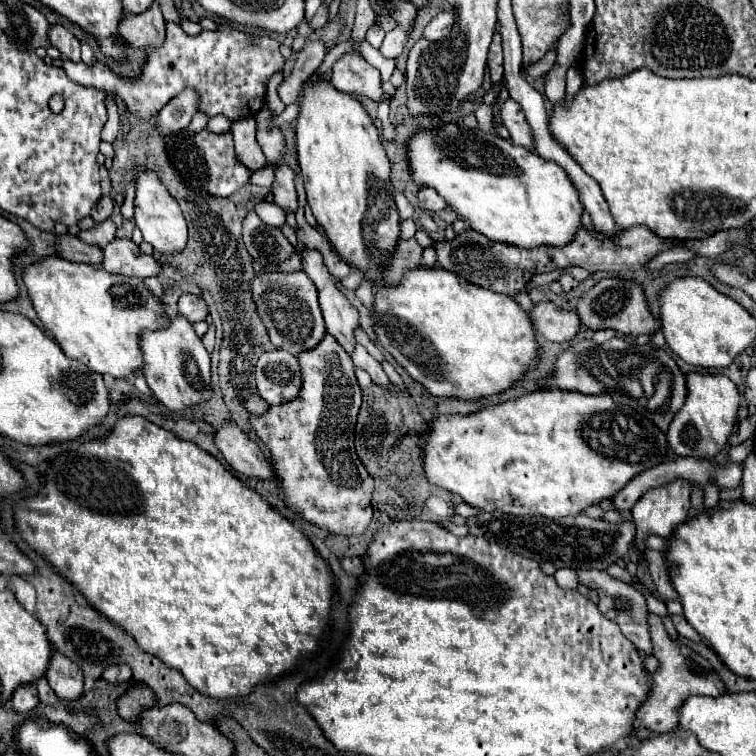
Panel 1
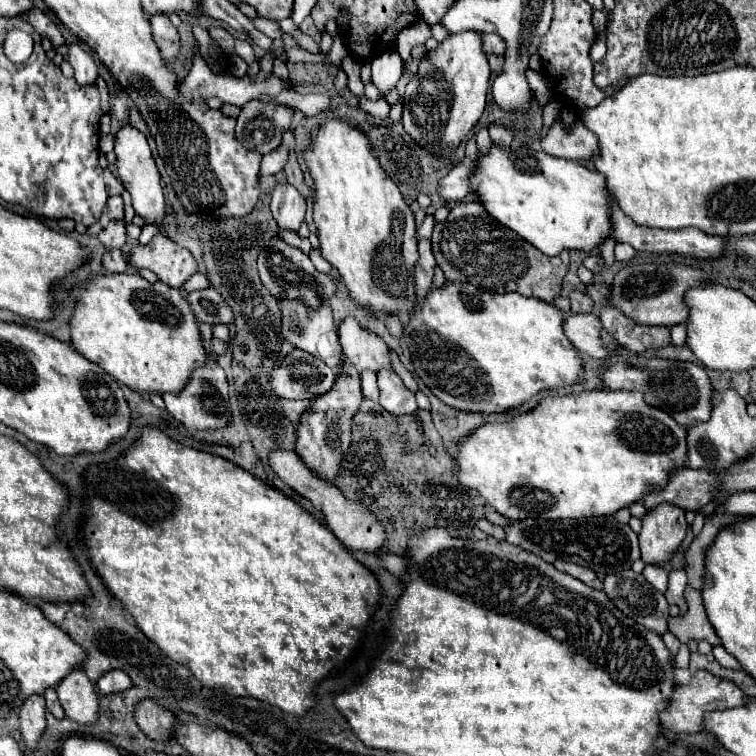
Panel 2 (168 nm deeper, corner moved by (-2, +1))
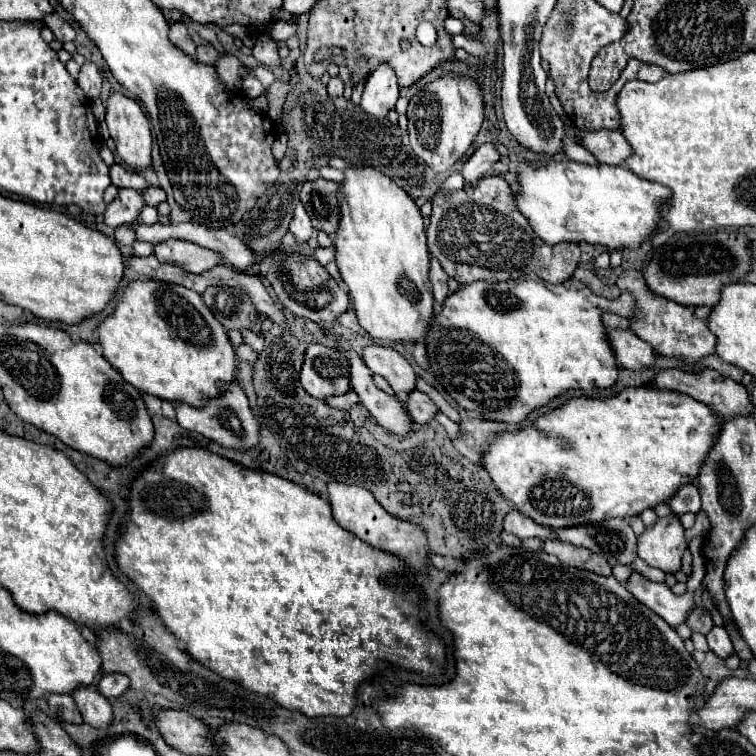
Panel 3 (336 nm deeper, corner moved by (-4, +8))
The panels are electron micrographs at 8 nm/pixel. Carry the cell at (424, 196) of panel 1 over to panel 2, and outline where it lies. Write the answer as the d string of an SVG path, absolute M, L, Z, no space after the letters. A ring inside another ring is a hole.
M459 163L439 181L439 195L443 201L459 203L469 193L469 171L471 167L467 163Z

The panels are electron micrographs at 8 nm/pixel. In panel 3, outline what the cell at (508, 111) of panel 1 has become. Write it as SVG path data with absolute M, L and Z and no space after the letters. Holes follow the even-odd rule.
M583 130L581 146L591 150L601 164L621 166L625 164L627 156L631 156L631 146L627 140L623 140L623 134L619 130Z

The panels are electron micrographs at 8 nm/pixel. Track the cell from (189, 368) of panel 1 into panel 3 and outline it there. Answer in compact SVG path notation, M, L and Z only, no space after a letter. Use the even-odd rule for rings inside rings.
M231 384L225 394L221 394L219 398L209 400L203 408L193 408L189 404L175 404L175 410L177 410L177 422L185 430L197 432L197 434L217 442L223 448L249 452L251 448L255 448L259 444L261 424L253 416L251 408L249 408L249 400L247 400L245 392L239 388L239 384Z

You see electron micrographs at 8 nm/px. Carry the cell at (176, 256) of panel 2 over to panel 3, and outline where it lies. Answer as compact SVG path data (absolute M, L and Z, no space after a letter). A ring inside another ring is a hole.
M167 240L157 244L155 258L159 262L175 262L185 270L191 270L193 274L203 274L223 262L219 252L183 240Z

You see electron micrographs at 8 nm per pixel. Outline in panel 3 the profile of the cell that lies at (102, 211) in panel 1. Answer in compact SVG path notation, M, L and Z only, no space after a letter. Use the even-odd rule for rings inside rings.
M121 188L117 198L105 210L105 222L113 228L121 224L131 224L139 216L143 206L145 206L145 200L141 192Z

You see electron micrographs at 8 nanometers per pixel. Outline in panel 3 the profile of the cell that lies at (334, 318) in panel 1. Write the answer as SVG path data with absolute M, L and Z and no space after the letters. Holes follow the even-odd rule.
M369 346L363 350L363 362L369 366L373 374L379 374L389 382L389 386L395 390L395 396L401 402L407 402L409 394L415 390L417 374L397 350Z

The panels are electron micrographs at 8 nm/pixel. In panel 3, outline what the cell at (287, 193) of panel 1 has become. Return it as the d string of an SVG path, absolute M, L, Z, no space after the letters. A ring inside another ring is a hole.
M299 204L295 208L295 214L293 214L293 220L291 220L291 226L289 226L289 232L295 236L297 244L307 244L311 234L313 234L313 226L311 226L311 220L305 212L305 208Z

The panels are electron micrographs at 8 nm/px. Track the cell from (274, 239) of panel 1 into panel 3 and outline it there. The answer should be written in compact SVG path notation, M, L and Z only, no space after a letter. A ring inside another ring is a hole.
M301 254L283 256L281 262L275 262L275 258L267 258L259 264L259 270L263 272L263 276L267 276L283 306L287 306L295 316L319 324L325 332L331 332L339 316L351 308L349 296L337 286L337 282L327 274L327 270L315 258Z

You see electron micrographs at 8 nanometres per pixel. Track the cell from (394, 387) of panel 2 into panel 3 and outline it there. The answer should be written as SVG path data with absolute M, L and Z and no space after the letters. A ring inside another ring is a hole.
M417 390L409 394L409 402L405 404L405 408L407 408L409 416L413 418L413 422L417 422L417 424L427 424L439 412L439 406L427 394L417 392Z

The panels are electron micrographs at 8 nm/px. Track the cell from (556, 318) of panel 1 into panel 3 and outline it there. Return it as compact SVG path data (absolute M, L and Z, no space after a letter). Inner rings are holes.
M609 330L611 346L617 356L617 364L627 370L647 370L653 368L657 362L657 354L639 336L635 336L631 330Z

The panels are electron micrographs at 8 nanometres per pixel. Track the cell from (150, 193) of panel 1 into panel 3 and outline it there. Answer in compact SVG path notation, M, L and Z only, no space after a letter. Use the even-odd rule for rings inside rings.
M111 92L107 98L107 116L111 138L117 144L117 154L133 170L145 170L151 166L151 128L141 106L119 92Z

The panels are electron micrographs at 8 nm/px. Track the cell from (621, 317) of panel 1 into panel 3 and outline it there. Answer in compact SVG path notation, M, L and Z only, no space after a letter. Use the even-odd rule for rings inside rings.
M707 230L707 232L685 232L673 236L661 252L643 268L649 288L675 300L683 306L715 306L719 302L719 290L725 284L741 282L751 270L753 254L749 248L749 238L733 230Z

